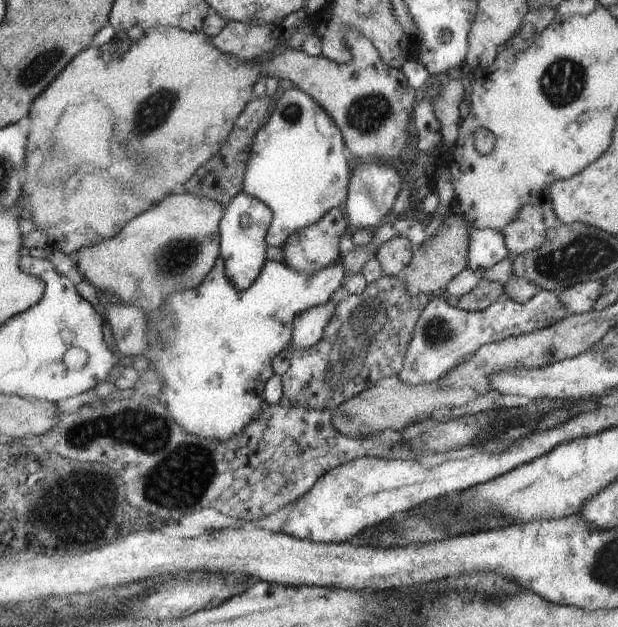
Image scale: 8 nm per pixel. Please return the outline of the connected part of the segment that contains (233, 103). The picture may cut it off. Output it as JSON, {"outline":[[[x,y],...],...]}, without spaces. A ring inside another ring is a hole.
{"outline":[[[154,27],[144,30],[144,34],[140,39],[125,40],[114,39],[108,44],[102,46],[90,46],[88,49],[81,51],[59,74],[38,97],[31,103],[29,109],[30,127],[27,133],[26,144],[26,167],[24,171],[23,187],[19,199],[20,209],[28,210],[32,215],[32,221],[36,225],[36,229],[46,233],[48,237],[48,245],[52,249],[60,250],[62,253],[72,257],[76,251],[88,245],[96,245],[98,241],[106,241],[112,239],[125,225],[128,225],[133,217],[152,209],[159,200],[163,200],[167,195],[178,191],[182,187],[182,183],[186,183],[196,170],[205,163],[208,163],[218,151],[221,145],[226,141],[228,134],[234,127],[236,118],[244,111],[248,102],[252,99],[254,85],[256,81],[260,81],[260,77],[274,77],[274,79],[287,79],[292,81],[293,85],[309,95],[320,109],[324,109],[332,118],[336,127],[342,134],[344,143],[350,157],[358,157],[365,162],[388,162],[391,165],[398,167],[400,153],[408,143],[410,138],[410,113],[415,107],[416,93],[409,86],[404,72],[400,69],[392,69],[388,67],[384,60],[380,57],[378,50],[366,37],[356,29],[356,27],[346,27],[344,29],[344,43],[348,45],[352,53],[352,61],[338,65],[334,61],[325,58],[324,56],[308,56],[305,52],[290,48],[282,48],[271,56],[261,58],[255,61],[240,61],[238,57],[226,55],[220,49],[216,48],[203,31],[202,32],[187,32],[178,28],[172,27]]]}

